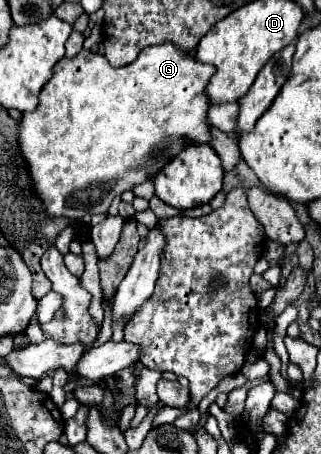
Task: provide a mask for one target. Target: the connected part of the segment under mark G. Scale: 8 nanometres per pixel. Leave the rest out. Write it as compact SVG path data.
M173 43L145 47L133 63L117 69L103 55L85 49L73 59L63 57L55 65L51 81L41 89L37 109L23 113L19 135L35 191L47 205L49 215L75 221L85 213L107 213L117 195L133 191L145 179L153 179L189 143L209 143L211 125L207 121L209 99L205 87L213 73L213 65L197 61Z

